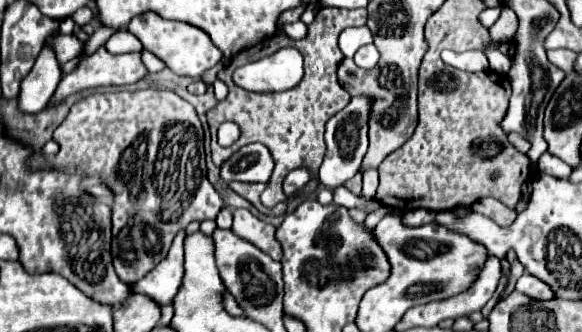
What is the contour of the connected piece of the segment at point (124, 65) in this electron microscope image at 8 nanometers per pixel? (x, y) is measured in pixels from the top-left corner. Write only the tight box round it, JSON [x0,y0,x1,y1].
[48,47,146,107]

